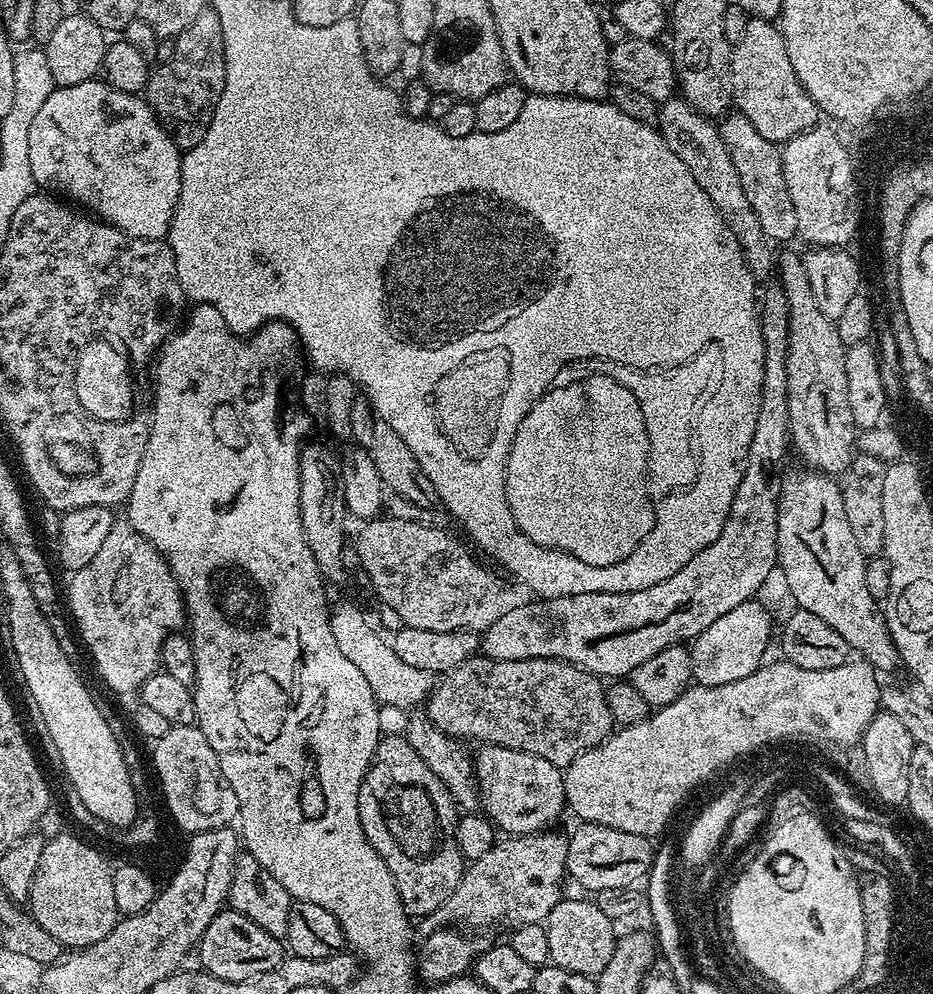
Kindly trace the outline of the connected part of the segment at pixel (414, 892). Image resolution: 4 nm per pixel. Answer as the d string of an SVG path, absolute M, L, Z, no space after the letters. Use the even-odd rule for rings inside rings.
M385 735L376 747L372 764L366 770L364 781L358 790L358 818L370 846L374 846L382 862L386 862L402 898L402 906L409 917L429 916L431 912L438 910L438 906L442 906L442 902L446 902L446 898L450 898L450 894L454 894L466 867L466 861L456 847L458 807L442 779L430 770L403 735Z

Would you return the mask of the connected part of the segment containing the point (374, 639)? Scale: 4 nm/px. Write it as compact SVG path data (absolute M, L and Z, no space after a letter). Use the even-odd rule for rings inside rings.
M348 600L341 604L333 603L328 621L330 630L334 630L334 642L338 642L338 650L342 650L349 662L358 666L358 671L366 677L366 683L381 705L389 704L407 709L410 704L423 705L427 701L434 687L433 677L414 670L414 666L406 666L406 662L402 662L398 654L394 654L391 643L385 637L383 640L364 621L364 612L358 605L351 604Z

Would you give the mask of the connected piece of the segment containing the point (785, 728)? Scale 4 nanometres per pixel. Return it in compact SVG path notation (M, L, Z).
M776 658L773 664L761 664L750 678L738 678L738 682L726 682L726 686L690 686L677 700L655 709L642 722L617 727L597 748L574 758L574 762L563 769L567 807L577 816L577 821L656 838L667 826L668 819L677 815L676 800L680 800L700 776L708 776L716 764L724 764L725 760L736 756L736 752L752 756L763 744L772 744L775 740L775 744L782 742L790 734L819 736L826 732L831 736L849 737L861 733L880 708L882 684L876 679L876 669L863 658L821 672L802 670L802 666Z

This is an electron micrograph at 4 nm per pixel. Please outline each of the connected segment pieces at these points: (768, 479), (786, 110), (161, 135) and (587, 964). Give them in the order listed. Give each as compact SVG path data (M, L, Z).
M778 282L769 283L768 286L769 288L765 292L763 289L762 295L758 300L758 321L760 320L760 328L758 324L758 340L764 346L762 402L758 406L758 422L754 422L754 438L750 438L750 454L746 458L742 482L738 482L736 489L730 493L730 499L726 504L724 525L718 534L718 538L714 538L714 542L710 542L710 546L706 546L706 550L698 550L698 554L694 554L694 558L690 558L690 562L686 562L686 566L682 566L682 570L678 570L678 574L673 574L671 578L666 578L666 582L658 582L658 586L650 586L646 590L634 590L633 592L623 592L622 594L610 594L609 592L570 594L569 596L554 598L553 600L536 598L533 599L533 604L520 604L517 608L509 607L502 614L502 618L498 618L498 622L494 622L494 626L490 626L482 633L483 655L489 656L491 660L533 660L534 658L565 660L571 664L578 665L579 668L585 668L587 672L592 672L595 676L601 678L624 678L631 674L638 666L642 666L642 662L646 662L646 658L654 658L654 654L658 654L658 650L666 650L675 644L684 644L685 642L695 640L698 634L702 634L702 630L706 630L706 626L710 626L710 622L715 622L718 618L722 618L722 614L728 613L729 610L734 610L734 606L742 606L742 602L753 599L757 595L756 591L767 582L768 575L774 572L774 569L777 567L778 506L776 505L776 501L780 498L782 469L785 467L785 465L783 466L784 454L790 450L790 437L788 435L788 387L786 386L786 354L788 353L788 343L790 342L790 309L786 302L786 294L782 294L782 286Z
M749 18L742 39L732 45L730 74L734 82L732 98L735 111L750 118L754 130L777 146L784 146L796 135L817 127L822 113L820 107L806 94L794 66L790 66L790 54L786 54L786 42L779 27L771 20Z
M93 78L86 82L78 82L78 86L66 86L65 88L53 87L50 98L46 98L42 110L38 110L34 122L30 125L30 170L34 174L37 185L41 189L51 190L53 193L65 192L69 201L77 205L85 204L99 219L106 224L113 224L115 228L121 228L128 236L142 238L143 240L164 240L172 225L172 215L178 206L178 194L182 190L182 149L172 140L166 129L160 124L154 110L148 104L145 97L140 94L114 90L103 79Z
M562 898L556 903L554 910L550 910L546 921L546 938L550 942L551 963L557 964L562 970L572 970L574 974L584 974L595 978L600 975L602 970L606 970L606 962L610 962L616 949L618 932L612 920L606 918L606 914L602 914L602 910L598 910L598 906L591 899L568 900L568 898Z

